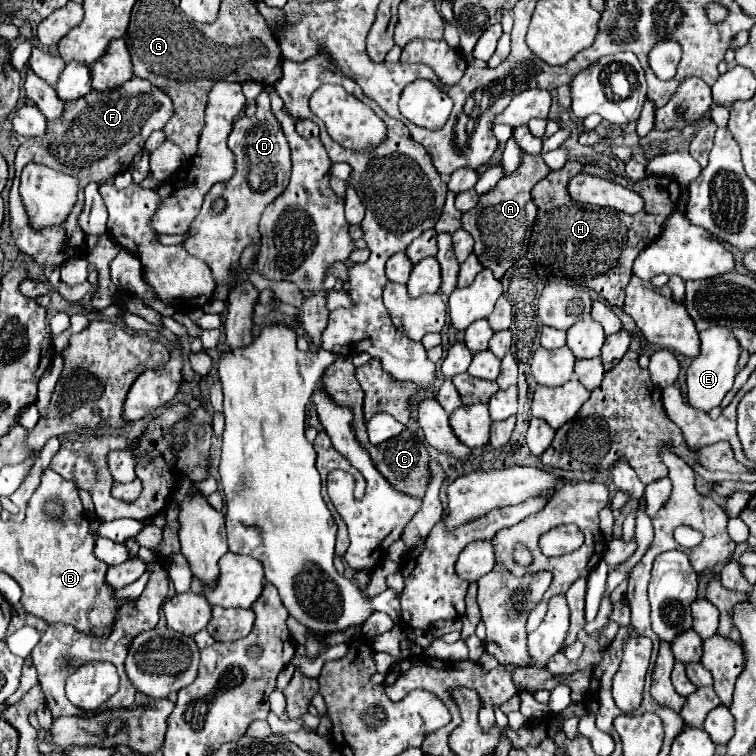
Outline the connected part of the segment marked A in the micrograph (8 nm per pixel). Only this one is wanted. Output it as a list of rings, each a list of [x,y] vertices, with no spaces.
[[[523,153],[523,161],[517,171],[503,177],[489,193],[479,197],[479,205],[473,211],[463,213],[463,229],[475,239],[475,255],[487,269],[493,271],[495,279],[501,279],[505,271],[513,265],[515,253],[527,245],[531,235],[531,225],[537,217],[537,207],[531,199],[531,189],[549,173],[547,163],[541,155]]]

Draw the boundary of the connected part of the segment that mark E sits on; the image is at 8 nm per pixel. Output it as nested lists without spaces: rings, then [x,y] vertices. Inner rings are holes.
[[[709,327],[701,331],[699,337],[701,337],[701,353],[693,359],[691,367],[687,369],[687,397],[693,407],[701,411],[709,411],[717,407],[725,397],[725,393],[731,389],[733,377],[739,371],[737,361],[741,347],[729,327]]]

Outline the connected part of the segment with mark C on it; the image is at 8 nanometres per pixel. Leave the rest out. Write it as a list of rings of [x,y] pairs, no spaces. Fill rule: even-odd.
[[[403,429],[399,435],[383,441],[381,445],[365,445],[371,453],[373,465],[385,475],[385,479],[389,479],[389,483],[393,483],[393,487],[397,487],[399,491],[405,491],[407,495],[417,495],[423,497],[429,485],[429,453],[425,447],[425,437],[421,433],[411,433],[409,429]]]

